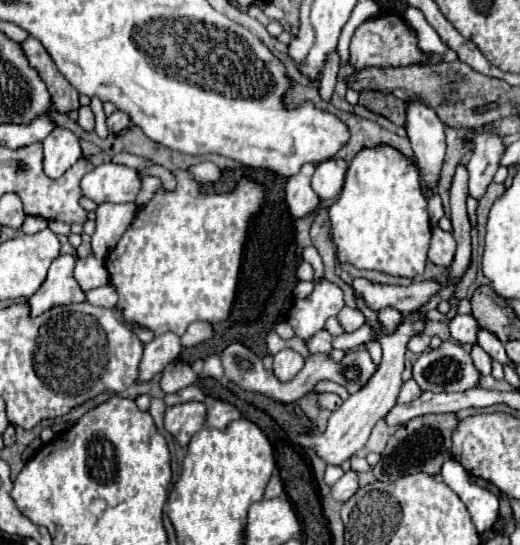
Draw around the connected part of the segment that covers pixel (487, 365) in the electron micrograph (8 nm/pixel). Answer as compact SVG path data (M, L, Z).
M479 345L473 347L473 351L471 351L471 359L473 359L475 369L477 369L481 375L489 375L489 373L491 373L491 357L489 357Z

